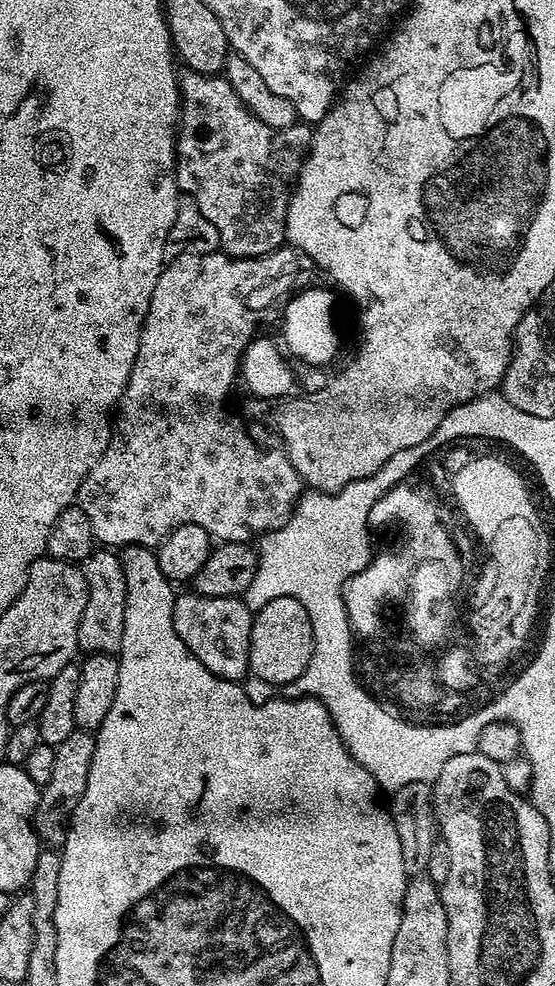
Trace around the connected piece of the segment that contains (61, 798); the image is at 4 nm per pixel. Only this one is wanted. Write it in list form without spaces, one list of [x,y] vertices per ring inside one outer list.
[[[77,730],[55,745],[54,770],[50,774],[50,782],[40,788],[40,801],[36,807],[34,827],[37,837],[44,846],[63,845],[68,833],[68,823],[72,821],[78,802],[82,802],[82,794],[86,794],[86,782],[90,774],[90,762],[94,758],[96,737],[91,731]]]

